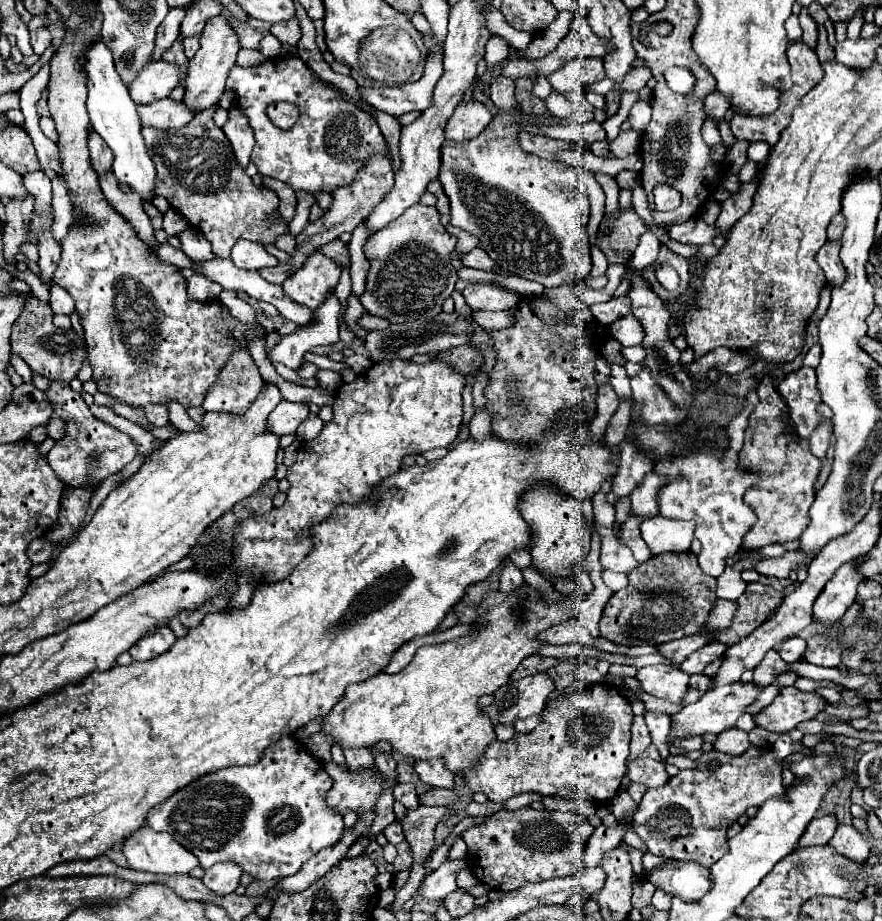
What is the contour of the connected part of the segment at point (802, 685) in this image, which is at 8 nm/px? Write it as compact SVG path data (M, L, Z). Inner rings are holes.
M799 677L799 679L794 684L794 686L796 688L799 688L799 690L805 691L805 692L813 692L818 687L829 687L829 688L837 689L839 691L843 691L847 689L846 687L836 684L834 682L814 681L812 679L803 678L803 677Z

